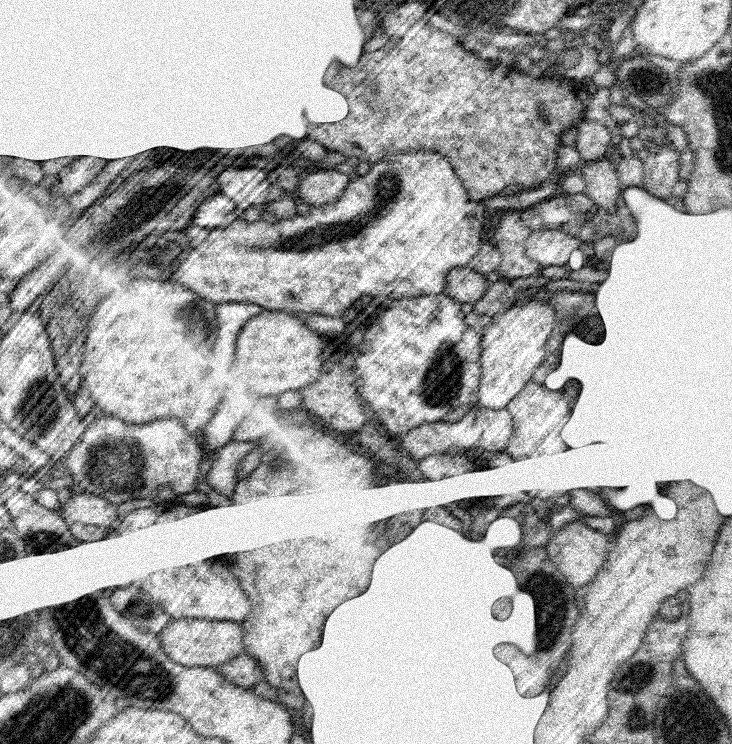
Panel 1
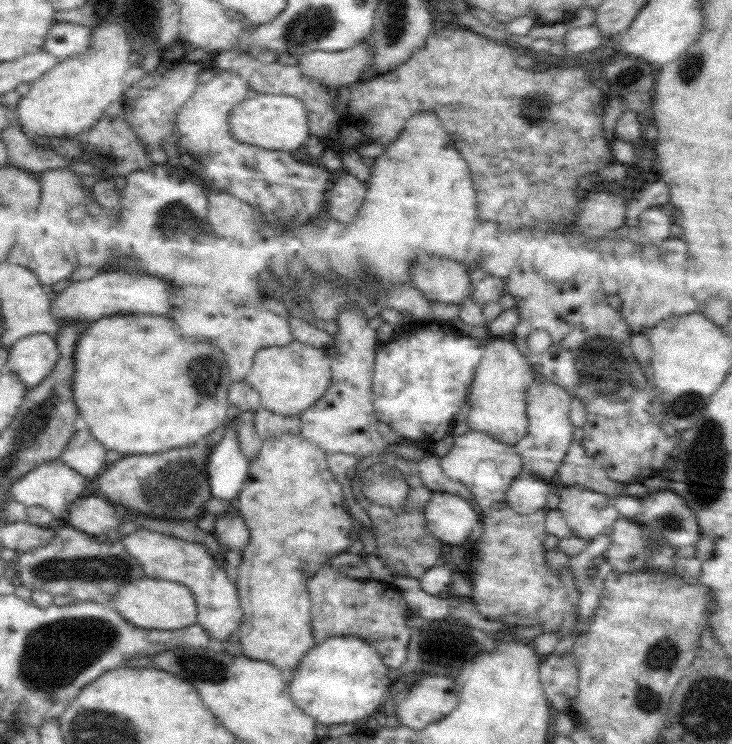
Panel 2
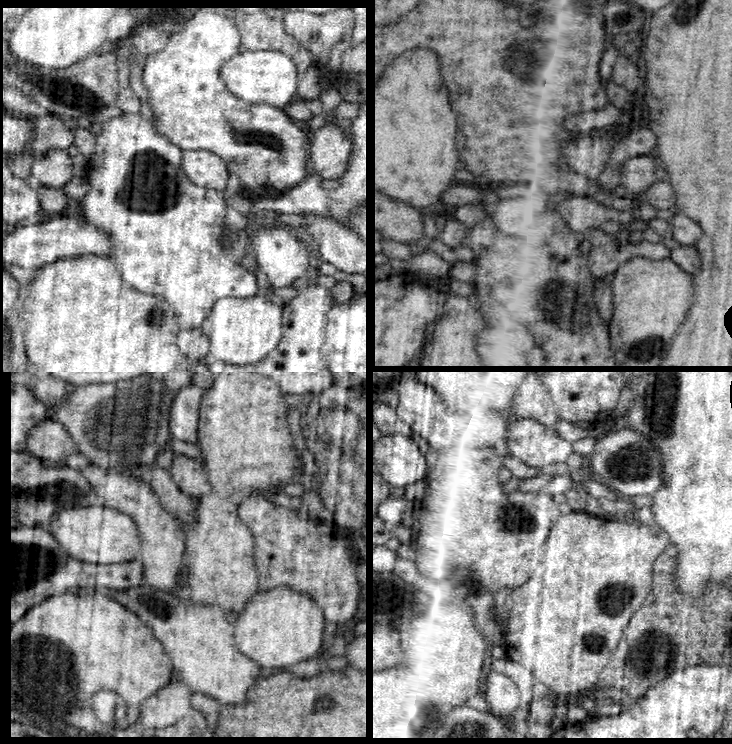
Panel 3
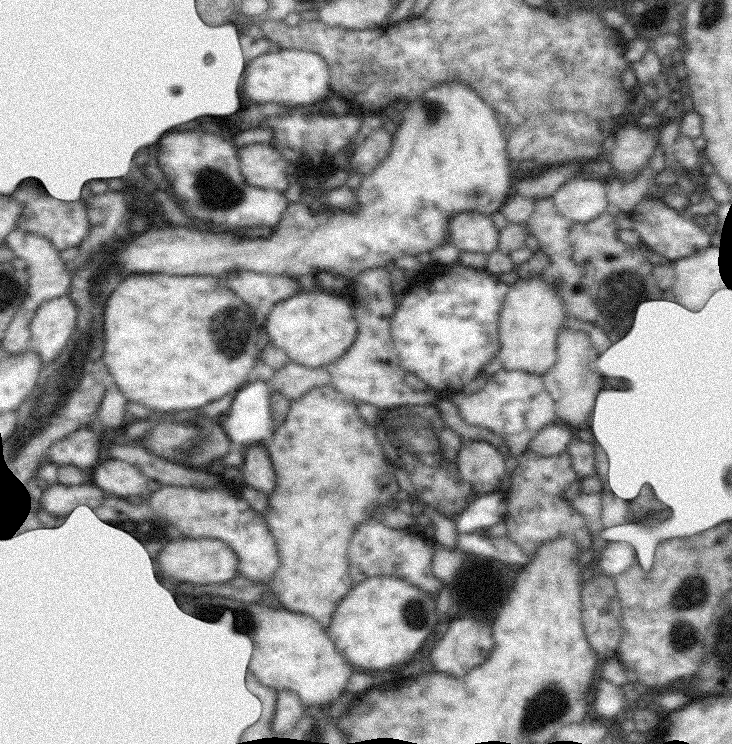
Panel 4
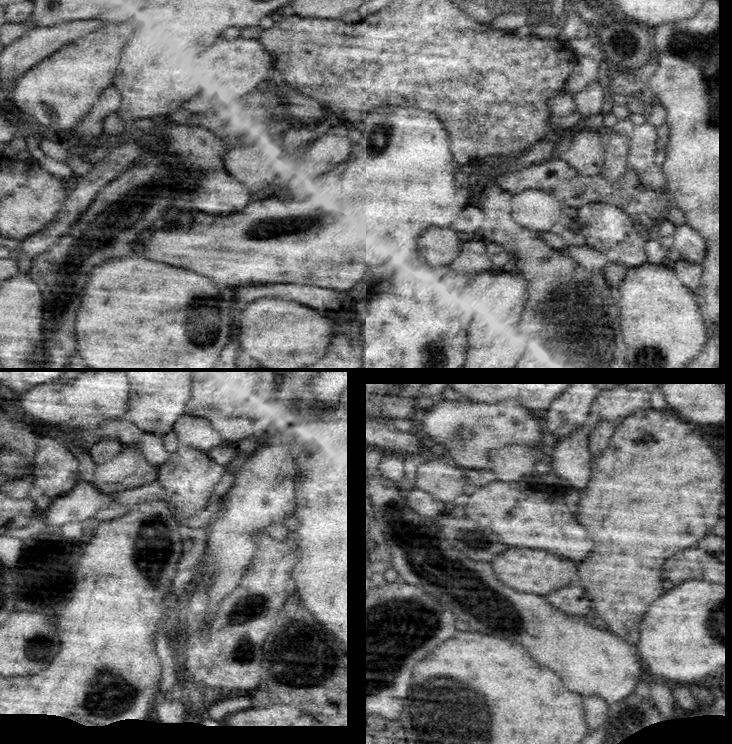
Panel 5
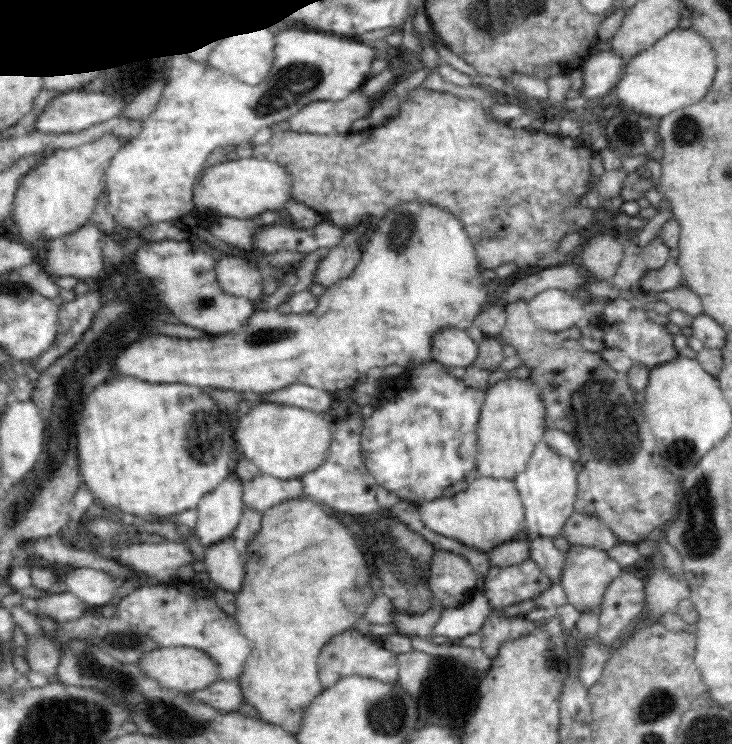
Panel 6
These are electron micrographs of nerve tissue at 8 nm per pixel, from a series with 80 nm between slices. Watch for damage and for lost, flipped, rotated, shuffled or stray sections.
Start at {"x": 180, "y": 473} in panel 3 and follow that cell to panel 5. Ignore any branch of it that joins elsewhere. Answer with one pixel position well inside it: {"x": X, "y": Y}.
{"x": 571, "y": 460}

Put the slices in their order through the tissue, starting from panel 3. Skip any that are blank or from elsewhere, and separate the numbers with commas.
3, 2, 4, 6, 5, 1

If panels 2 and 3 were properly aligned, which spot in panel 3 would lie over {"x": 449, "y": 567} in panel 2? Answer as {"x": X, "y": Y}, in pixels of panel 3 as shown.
{"x": 395, "y": 514}

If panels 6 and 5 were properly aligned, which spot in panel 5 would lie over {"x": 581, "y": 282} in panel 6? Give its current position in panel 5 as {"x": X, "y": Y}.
{"x": 562, "y": 183}

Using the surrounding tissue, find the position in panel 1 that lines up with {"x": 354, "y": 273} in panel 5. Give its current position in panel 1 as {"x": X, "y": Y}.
{"x": 345, "y": 294}

